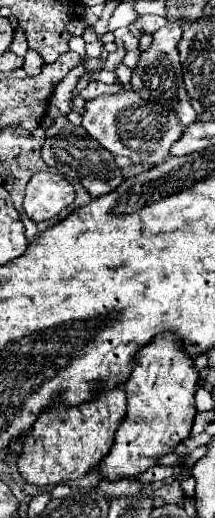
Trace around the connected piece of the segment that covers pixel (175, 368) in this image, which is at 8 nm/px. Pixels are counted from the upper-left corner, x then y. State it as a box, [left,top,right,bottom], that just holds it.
[100,335,198,481]

